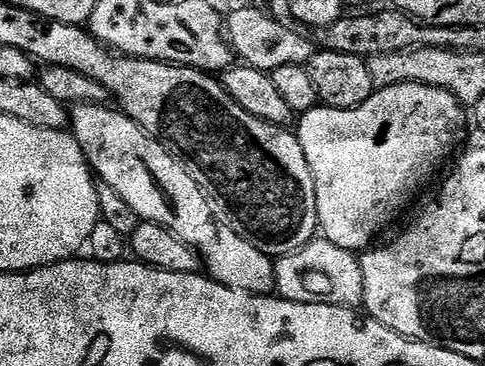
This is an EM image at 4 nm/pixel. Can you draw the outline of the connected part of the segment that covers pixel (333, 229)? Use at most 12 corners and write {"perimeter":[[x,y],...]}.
{"perimeter":[[407,81],[298,136],[319,232],[364,251],[459,143],[466,109]]}

